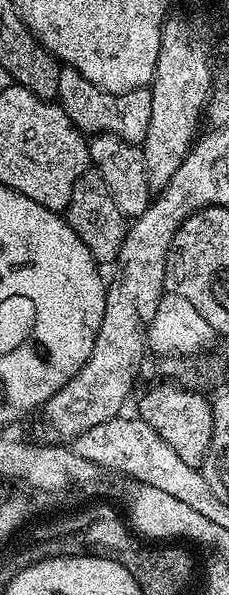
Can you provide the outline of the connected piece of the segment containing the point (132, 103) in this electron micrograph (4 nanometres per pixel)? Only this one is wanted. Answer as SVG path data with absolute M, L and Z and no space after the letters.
M63 65L56 101L64 108L64 112L68 112L75 128L87 136L111 134L135 144L141 144L144 136L148 136L148 123L152 121L152 96L149 89L143 88L123 94L104 92L96 88L96 84L84 80L84 76L80 76L76 68Z

